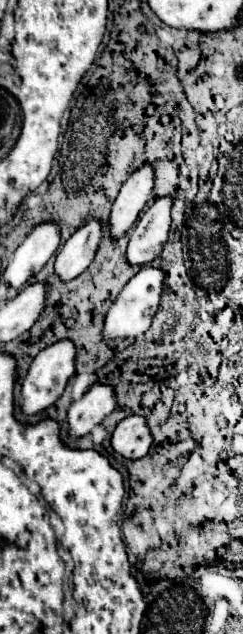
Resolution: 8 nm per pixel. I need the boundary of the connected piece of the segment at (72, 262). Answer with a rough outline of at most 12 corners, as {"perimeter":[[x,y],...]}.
{"perimeter":[[100,220],[78,228],[56,254],[54,272],[68,282],[92,262]]}

